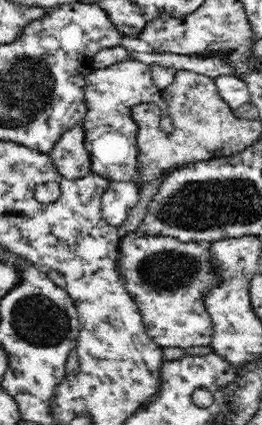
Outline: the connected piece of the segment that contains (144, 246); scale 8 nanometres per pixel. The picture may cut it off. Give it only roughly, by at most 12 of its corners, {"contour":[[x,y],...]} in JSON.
{"contour":[[121,238],[125,286],[162,347],[211,345],[207,245]]}

